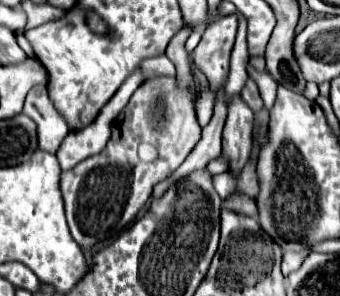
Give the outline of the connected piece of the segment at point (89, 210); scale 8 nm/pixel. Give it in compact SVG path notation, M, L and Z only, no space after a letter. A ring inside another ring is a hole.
M191 63L191 73L195 85L187 89L179 87L175 77L143 81L115 119L105 149L61 173L59 187L65 201L67 223L73 239L81 247L91 249L99 241L115 239L147 203L153 187L171 177L199 141L201 127L197 123L195 99L201 91L209 89L209 81L195 63ZM157 107L163 107L165 117L161 121L153 121L153 111L157 111Z

